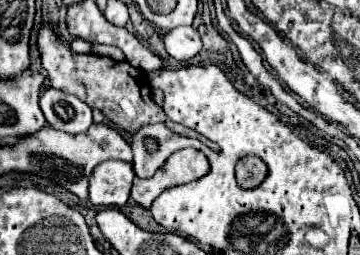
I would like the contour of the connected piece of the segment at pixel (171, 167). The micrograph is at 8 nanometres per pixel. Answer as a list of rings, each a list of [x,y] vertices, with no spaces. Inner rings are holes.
[[[194,148],[178,150],[164,162],[164,166],[152,178],[148,178],[148,180],[136,178],[130,198],[134,202],[150,208],[152,198],[162,194],[164,190],[198,180],[208,170],[210,170],[208,158],[200,150],[194,150]]]

